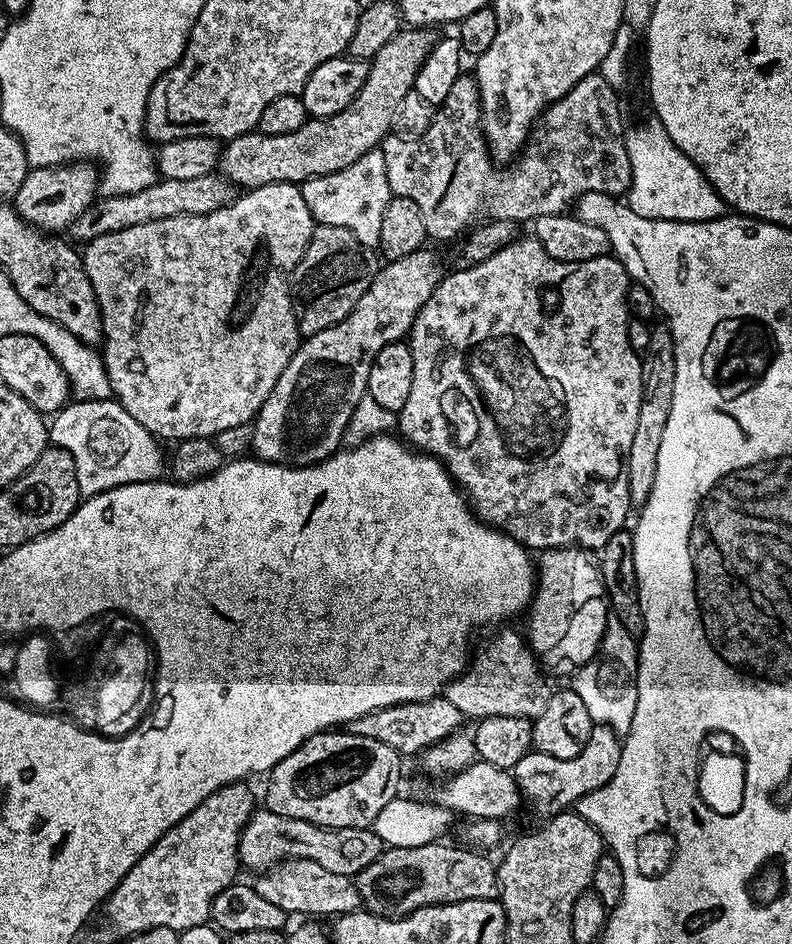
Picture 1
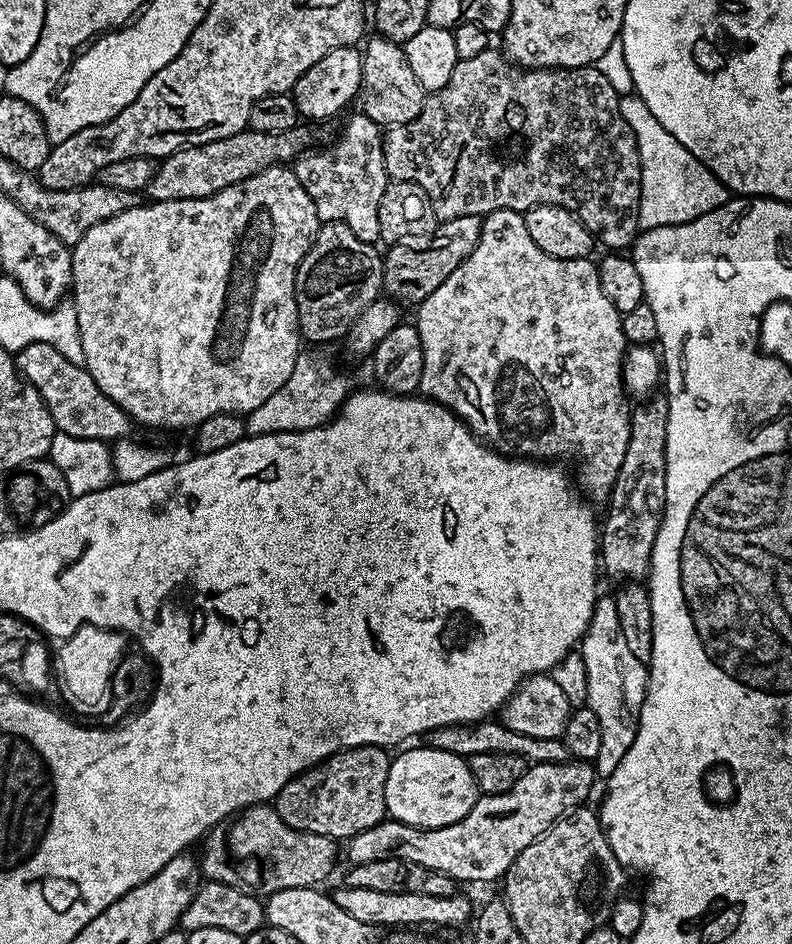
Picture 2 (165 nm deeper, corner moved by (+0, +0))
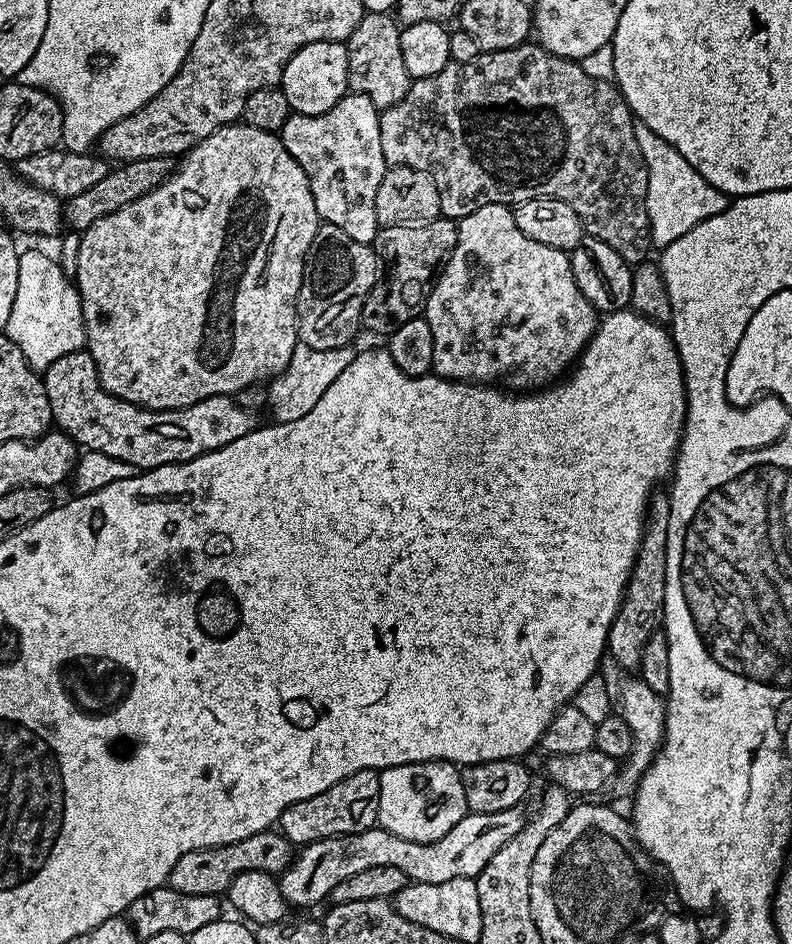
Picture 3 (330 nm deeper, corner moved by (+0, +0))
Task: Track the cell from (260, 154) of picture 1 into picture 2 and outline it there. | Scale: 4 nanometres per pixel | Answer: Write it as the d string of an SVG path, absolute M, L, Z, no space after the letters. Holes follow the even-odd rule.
M304 127L291 128L286 130L286 134L262 134L245 130L238 134L230 134L230 138L218 138L214 142L180 148L157 163L154 178L150 178L146 189L147 199L155 202L206 198L226 190L226 186L258 174L264 168L287 165L313 147L312 132Z

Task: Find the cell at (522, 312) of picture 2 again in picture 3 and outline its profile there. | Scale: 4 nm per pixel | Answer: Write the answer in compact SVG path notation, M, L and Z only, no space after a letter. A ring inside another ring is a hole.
M491 204L474 210L474 214L466 214L457 223L454 254L448 259L444 273L436 279L422 318L430 326L430 334L434 334L432 372L435 375L443 376L446 380L463 380L474 384L499 386L504 390L540 390L559 381L579 360L584 347L591 342L592 335L596 332L598 312L578 288L574 272L571 270L569 253L558 250L554 246L542 246L542 242L534 242L534 238L526 238L526 234L518 230L518 222L514 222L512 208L509 205Z

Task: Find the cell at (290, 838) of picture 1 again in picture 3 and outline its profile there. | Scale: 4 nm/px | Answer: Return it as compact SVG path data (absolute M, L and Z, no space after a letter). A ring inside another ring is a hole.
M269 830L250 834L250 838L242 838L242 842L230 842L226 846L203 848L190 854L182 854L178 862L174 862L174 870L170 870L166 884L167 887L178 890L178 894L216 896L223 893L228 883L238 874L250 870L279 874L293 859L294 845L279 830Z

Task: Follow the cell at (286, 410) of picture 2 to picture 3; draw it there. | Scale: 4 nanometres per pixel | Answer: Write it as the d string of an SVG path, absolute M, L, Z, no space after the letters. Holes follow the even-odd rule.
M297 341L294 354L283 371L272 378L267 385L267 411L277 424L294 422L305 417L318 404L319 398L329 389L329 386L350 366L354 360L357 349L353 345L331 348L330 350L318 350L316 347L307 346L306 343Z

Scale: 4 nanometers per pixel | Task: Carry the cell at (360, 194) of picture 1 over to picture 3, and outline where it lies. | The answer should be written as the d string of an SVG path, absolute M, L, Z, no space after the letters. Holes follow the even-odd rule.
M349 94L341 98L330 110L317 116L289 116L286 126L279 132L280 141L290 150L294 162L302 166L314 194L314 206L321 221L338 226L354 242L372 244L378 236L378 225L374 214L374 198L378 198L378 186L386 171L380 137L380 112L370 98Z

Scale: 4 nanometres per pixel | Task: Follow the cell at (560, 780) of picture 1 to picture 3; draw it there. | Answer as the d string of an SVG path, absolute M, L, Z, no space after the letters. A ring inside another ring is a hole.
M520 808L498 810L494 814L468 812L456 823L454 830L450 830L450 834L429 844L398 838L379 826L305 844L292 863L279 873L284 903L291 907L293 904L296 908L312 908L323 900L327 901L338 882L350 878L350 874L370 870L370 866L394 866L402 870L409 881L418 884L450 882L450 878L475 878L486 862L490 862L490 858L494 858L494 854L498 854L498 850L502 850L514 834L518 834L518 830L522 830L526 819L525 813L522 813Z

